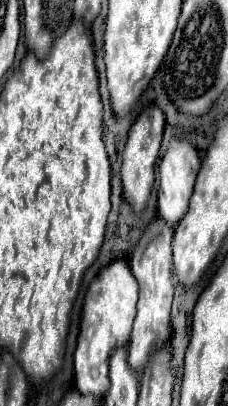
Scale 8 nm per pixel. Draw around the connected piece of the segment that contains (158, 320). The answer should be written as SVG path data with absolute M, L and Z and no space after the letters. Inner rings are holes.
M154 218L146 226L142 238L138 240L138 244L134 246L134 250L130 254L130 270L140 286L138 314L136 314L134 328L132 328L130 342L128 342L128 352L130 352L128 364L134 370L142 370L144 364L148 362L150 350L154 346L164 344L170 338L170 304L172 304L172 296L174 296L172 250L170 250L172 236L174 236L174 230L162 218Z

